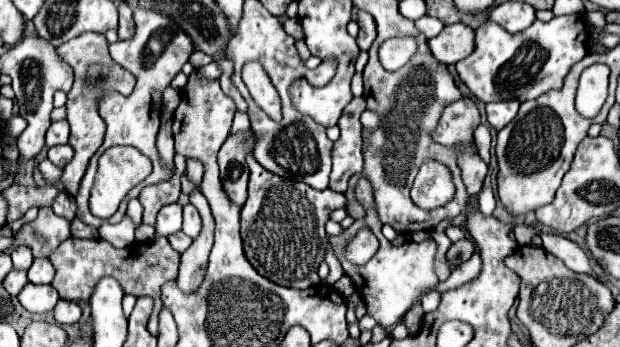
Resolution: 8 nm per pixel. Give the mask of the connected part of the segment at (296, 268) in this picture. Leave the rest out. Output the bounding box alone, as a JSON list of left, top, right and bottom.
[240,155,346,289]

